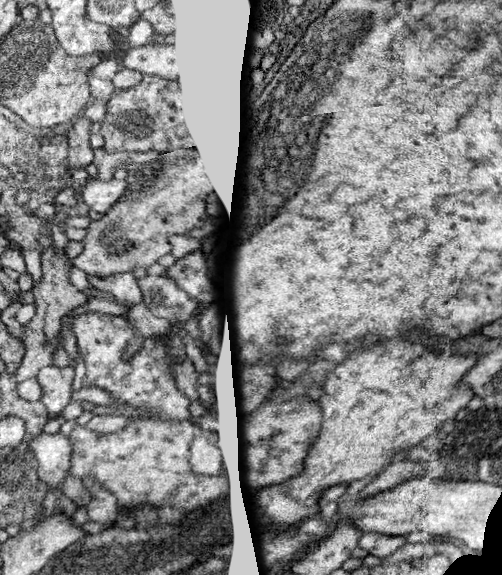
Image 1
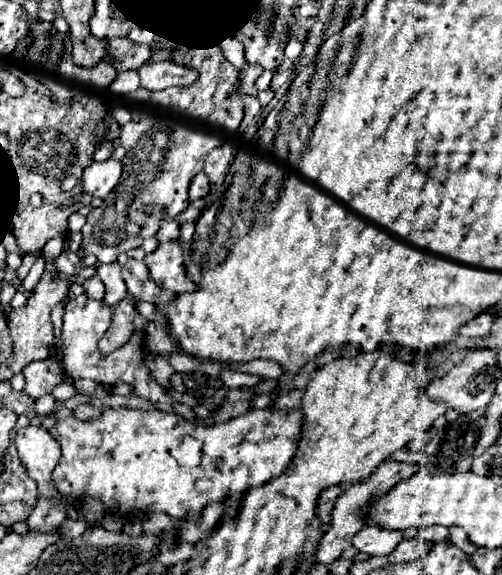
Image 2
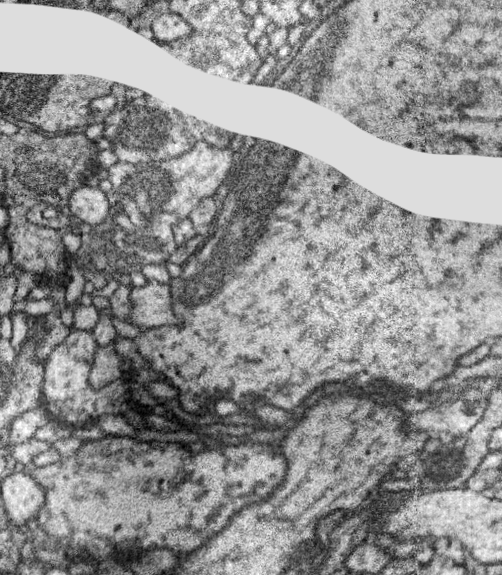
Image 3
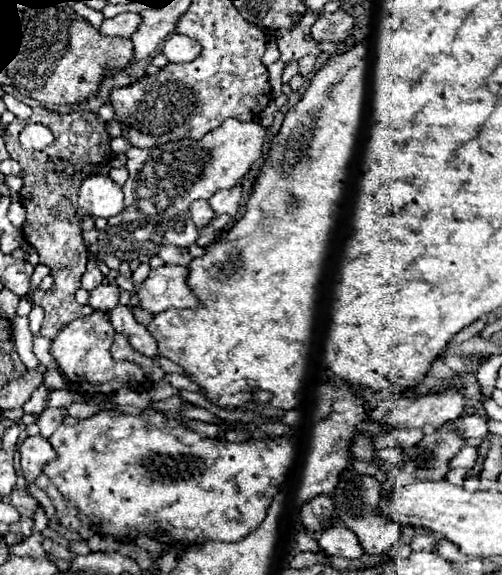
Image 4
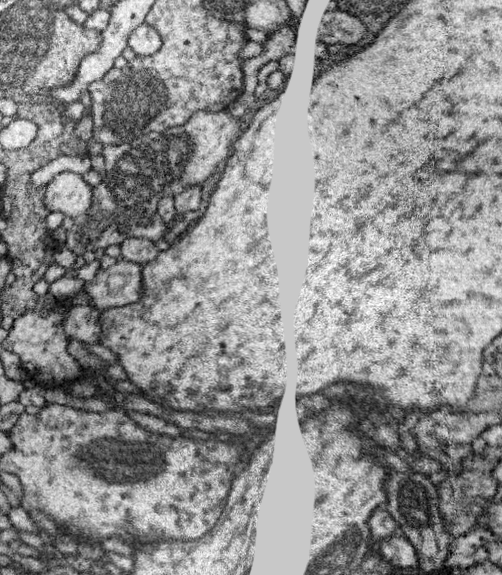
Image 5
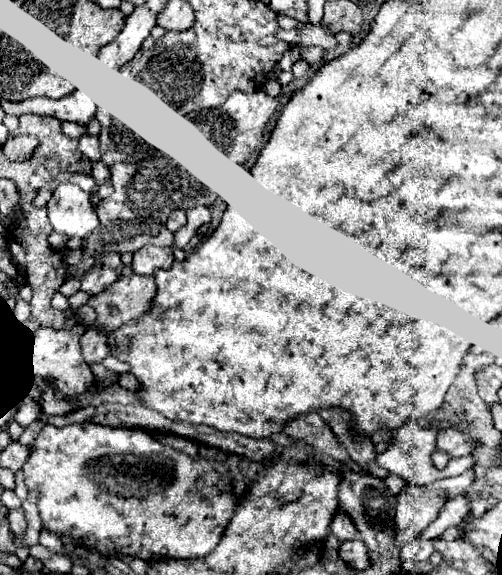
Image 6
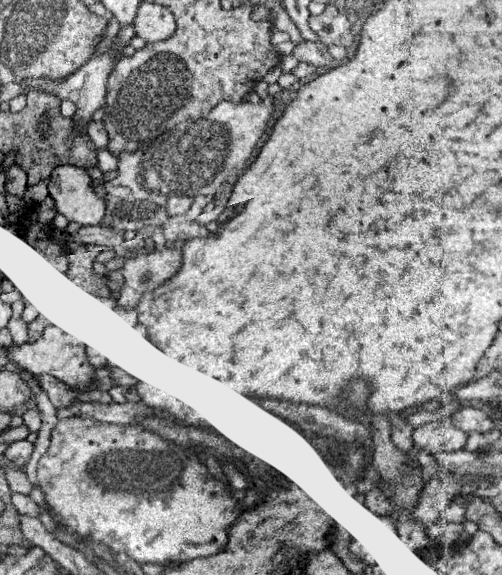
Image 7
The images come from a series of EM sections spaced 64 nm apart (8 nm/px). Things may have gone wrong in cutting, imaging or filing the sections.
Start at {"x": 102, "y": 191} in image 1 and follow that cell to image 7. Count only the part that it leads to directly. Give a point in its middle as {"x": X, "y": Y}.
{"x": 73, "y": 196}

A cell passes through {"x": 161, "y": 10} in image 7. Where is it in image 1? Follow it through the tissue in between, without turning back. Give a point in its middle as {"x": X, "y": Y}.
{"x": 168, "y": 63}

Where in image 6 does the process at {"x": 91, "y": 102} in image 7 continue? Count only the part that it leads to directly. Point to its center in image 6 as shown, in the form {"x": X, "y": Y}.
{"x": 80, "y": 108}

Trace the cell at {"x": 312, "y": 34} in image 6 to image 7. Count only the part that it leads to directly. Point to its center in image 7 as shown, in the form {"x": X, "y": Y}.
{"x": 317, "y": 55}

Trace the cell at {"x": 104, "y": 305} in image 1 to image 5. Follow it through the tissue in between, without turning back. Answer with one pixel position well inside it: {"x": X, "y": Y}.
{"x": 66, "y": 287}

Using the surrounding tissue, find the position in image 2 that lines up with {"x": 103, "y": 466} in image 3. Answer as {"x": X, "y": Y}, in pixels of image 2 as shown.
{"x": 113, "y": 428}

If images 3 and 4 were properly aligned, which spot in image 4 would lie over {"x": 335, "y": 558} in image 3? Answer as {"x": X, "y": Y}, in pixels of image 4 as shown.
{"x": 316, "y": 540}

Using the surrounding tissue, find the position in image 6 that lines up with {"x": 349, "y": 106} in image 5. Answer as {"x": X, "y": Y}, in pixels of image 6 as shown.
{"x": 343, "y": 91}

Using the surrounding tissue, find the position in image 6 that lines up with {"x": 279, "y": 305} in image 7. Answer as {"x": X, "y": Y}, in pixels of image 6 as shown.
{"x": 239, "y": 345}

